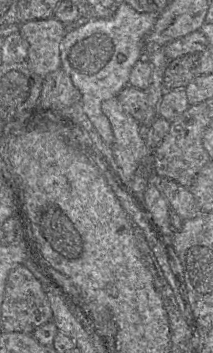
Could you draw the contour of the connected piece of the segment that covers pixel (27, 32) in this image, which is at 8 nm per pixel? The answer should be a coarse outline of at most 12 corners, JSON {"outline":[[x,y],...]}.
{"outline":[[52,16],[20,24],[26,62],[45,78],[61,68],[65,24]]}

